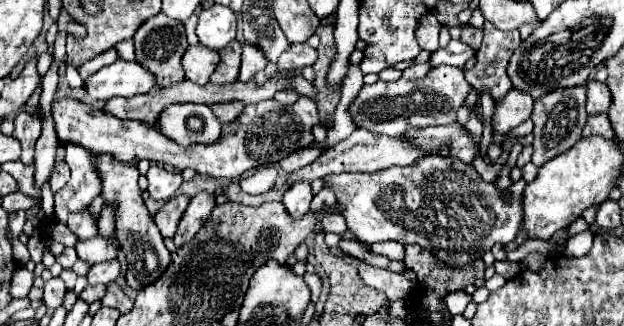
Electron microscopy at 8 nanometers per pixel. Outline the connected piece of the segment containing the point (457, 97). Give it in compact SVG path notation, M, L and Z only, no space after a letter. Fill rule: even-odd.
M440 65L430 69L422 79L408 81L400 77L398 81L376 81L374 85L364 85L350 105L350 113L362 129L396 137L416 127L454 123L456 113L470 91L472 85L464 79L462 69Z

